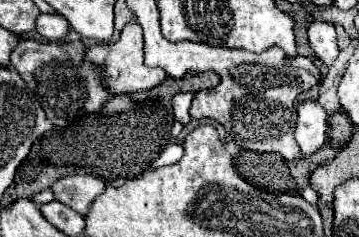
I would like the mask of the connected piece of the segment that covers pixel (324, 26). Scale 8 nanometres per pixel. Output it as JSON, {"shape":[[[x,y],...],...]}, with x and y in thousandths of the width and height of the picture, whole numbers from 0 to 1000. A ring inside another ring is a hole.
{"shape":[[[866,84],[861,101],[861,186],[883,245],[905,270],[922,278],[933,245],[944,236],[944,194],[939,194],[939,152],[928,101]]]}

